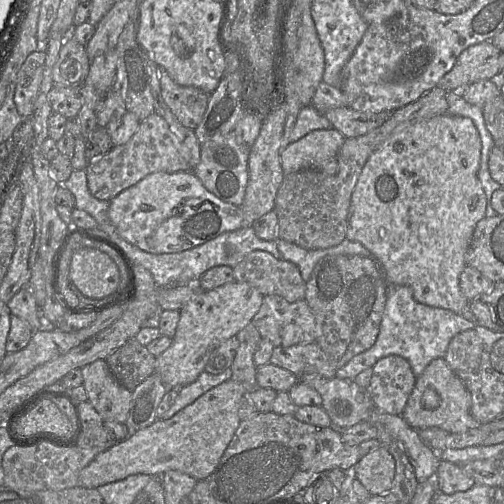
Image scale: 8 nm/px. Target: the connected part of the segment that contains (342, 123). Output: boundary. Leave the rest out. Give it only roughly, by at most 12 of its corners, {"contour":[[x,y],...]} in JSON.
{"contour":[[347,107],[322,114],[343,136],[356,138],[383,125],[392,112]]}

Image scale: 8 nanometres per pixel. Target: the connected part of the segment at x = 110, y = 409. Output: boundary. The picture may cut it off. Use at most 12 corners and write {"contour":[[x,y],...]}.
{"contour":[[103,359],[82,367],[88,401],[103,421],[124,424],[132,391]]}

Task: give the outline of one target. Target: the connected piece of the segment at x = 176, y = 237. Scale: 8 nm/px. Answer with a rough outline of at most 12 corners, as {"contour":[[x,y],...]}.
{"contour":[[193,171],[154,172],[110,200],[151,254],[243,228]]}

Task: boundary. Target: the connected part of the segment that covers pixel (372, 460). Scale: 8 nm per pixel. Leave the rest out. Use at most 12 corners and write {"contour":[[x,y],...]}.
{"contour":[[383,446],[353,466],[373,495],[390,492],[395,461]]}

